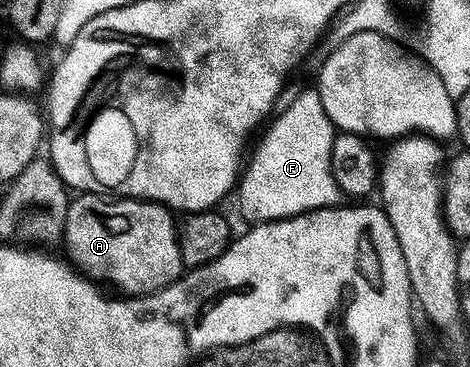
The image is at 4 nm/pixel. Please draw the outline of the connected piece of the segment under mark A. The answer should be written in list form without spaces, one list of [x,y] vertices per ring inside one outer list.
[[[80,192],[68,203],[62,246],[68,249],[67,257],[71,265],[75,266],[85,278],[100,284],[113,282],[120,289],[117,291],[128,296],[153,294],[156,290],[178,281],[186,270],[180,255],[178,222],[172,218],[175,218],[173,211],[158,202]]]

